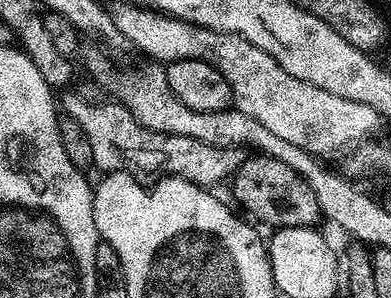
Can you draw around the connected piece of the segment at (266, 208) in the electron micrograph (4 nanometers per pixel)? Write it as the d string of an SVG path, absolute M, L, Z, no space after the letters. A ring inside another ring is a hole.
M259 153L253 156L247 156L232 177L237 201L256 218L276 229L317 226L316 223L321 222L322 212L309 183L296 170L272 156Z

